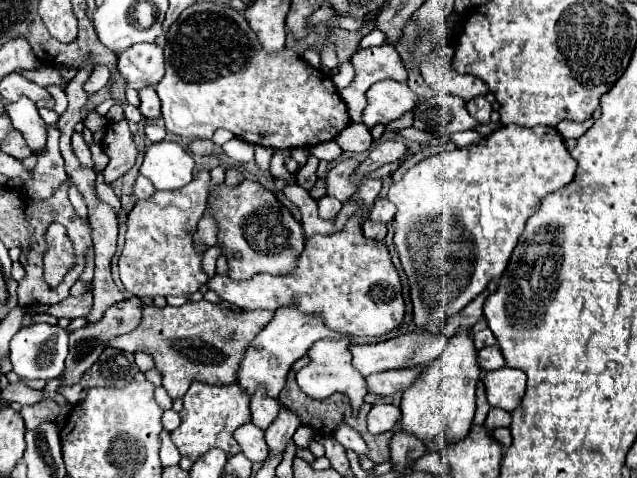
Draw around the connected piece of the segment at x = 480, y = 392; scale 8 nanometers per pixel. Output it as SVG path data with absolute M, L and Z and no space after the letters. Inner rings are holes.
M478 382L478 386L476 386L476 416L474 416L474 424L482 424L486 420L488 410L490 410L490 406L488 406L488 400L486 400L486 390L484 390L482 382Z

